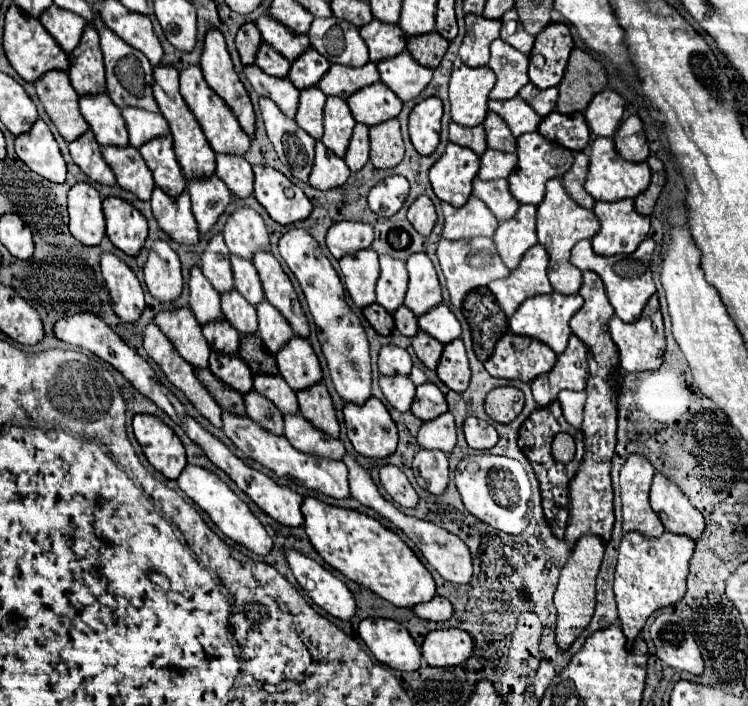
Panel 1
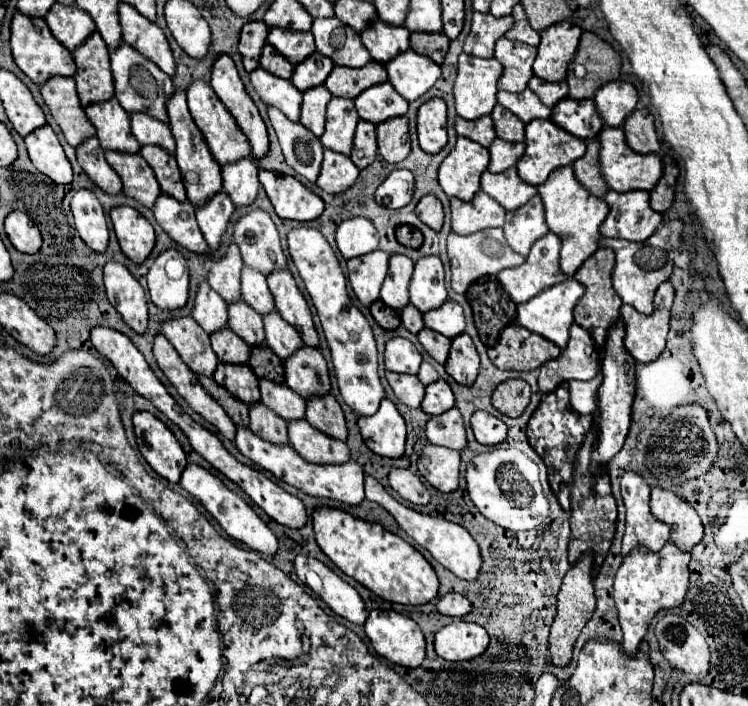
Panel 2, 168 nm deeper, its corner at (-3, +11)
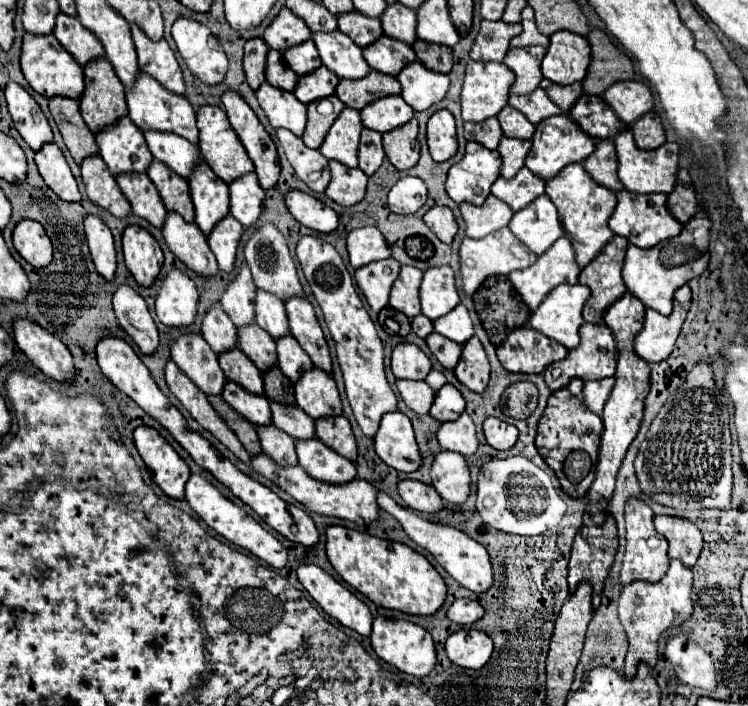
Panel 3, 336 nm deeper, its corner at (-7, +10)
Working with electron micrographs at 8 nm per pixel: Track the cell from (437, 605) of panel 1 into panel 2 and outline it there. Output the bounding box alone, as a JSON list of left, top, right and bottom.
[436,593,470,617]

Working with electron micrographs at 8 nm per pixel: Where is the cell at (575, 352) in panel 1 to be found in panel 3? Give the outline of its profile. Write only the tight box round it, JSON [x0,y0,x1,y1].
[546,322,616,390]

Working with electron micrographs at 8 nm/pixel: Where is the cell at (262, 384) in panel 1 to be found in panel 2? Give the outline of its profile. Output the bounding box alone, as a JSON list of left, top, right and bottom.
[260,381,306,421]

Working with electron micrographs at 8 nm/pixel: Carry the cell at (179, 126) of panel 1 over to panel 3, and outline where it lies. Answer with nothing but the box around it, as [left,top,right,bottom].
[188,162,230,236]

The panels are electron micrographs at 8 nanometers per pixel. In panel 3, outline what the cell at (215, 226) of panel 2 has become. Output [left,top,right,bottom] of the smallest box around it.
[208,216,244,272]

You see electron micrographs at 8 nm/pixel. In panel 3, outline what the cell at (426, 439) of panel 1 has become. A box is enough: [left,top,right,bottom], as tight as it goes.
[436,412,478,456]

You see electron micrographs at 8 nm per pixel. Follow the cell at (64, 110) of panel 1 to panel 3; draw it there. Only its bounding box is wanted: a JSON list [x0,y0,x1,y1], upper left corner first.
[50,96,98,164]

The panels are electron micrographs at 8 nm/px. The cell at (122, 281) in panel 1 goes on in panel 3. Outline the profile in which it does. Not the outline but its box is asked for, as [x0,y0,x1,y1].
[114,284,160,354]

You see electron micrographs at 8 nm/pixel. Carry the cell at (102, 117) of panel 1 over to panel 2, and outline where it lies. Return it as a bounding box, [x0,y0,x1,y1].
[86,97,140,153]

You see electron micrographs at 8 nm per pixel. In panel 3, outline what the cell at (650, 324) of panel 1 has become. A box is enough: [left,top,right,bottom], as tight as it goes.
[634,286,692,362]

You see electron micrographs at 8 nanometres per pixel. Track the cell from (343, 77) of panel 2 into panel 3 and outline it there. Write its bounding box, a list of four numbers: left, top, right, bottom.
[336,70,400,110]

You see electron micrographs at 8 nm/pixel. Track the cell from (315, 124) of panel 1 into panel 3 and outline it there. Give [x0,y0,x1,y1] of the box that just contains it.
[302,96,344,150]

